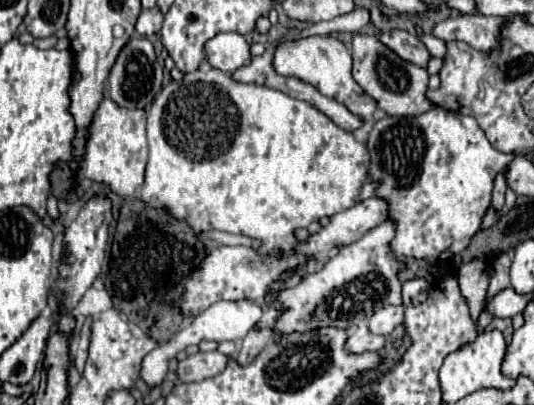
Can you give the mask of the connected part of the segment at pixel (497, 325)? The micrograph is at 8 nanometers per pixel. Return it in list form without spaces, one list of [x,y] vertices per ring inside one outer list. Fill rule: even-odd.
[[[494,318],[493,321],[485,330],[491,331],[494,329],[499,330],[503,333],[507,344],[511,342],[513,331],[514,331],[512,327],[511,319],[506,321],[506,319]]]

